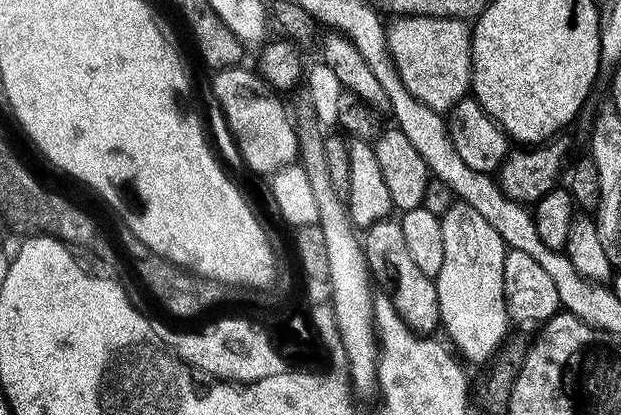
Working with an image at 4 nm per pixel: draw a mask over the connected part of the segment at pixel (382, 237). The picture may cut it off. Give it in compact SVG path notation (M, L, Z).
M393 218L375 222L375 226L364 229L360 242L370 277L385 287L382 288L384 295L388 296L409 330L418 334L436 333L441 328L437 285L434 277L423 274L423 270L419 270L419 266L412 260L400 223Z

